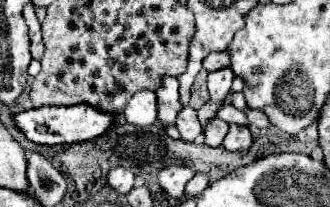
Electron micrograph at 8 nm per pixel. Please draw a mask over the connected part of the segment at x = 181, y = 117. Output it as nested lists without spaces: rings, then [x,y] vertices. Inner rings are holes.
[[[183,107],[183,111],[177,115],[177,129],[179,129],[183,141],[195,141],[195,137],[201,135],[197,111],[191,107]]]

